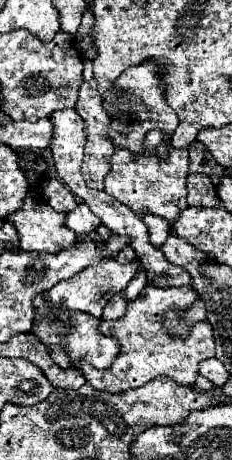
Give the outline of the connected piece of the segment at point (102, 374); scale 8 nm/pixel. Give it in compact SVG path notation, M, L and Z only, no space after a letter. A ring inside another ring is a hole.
M148 284L140 292L140 296L136 296L136 300L128 302L126 314L122 318L112 320L112 322L108 322L108 320L100 322L98 330L104 336L116 338L120 344L120 352L118 352L116 360L110 364L110 368L98 370L84 360L74 362L74 368L80 370L82 376L86 378L86 382L90 382L96 390L104 390L104 392L112 392L112 394L126 392L130 388L140 388L142 384L150 382L156 376L168 376L180 386L194 386L196 378L200 376L198 364L202 360L214 356L212 326L208 322L198 322L190 328L188 336L172 336L164 328L164 314L168 310L178 310L178 312L188 310L196 298L198 298L198 294L188 286L160 288L160 286Z

